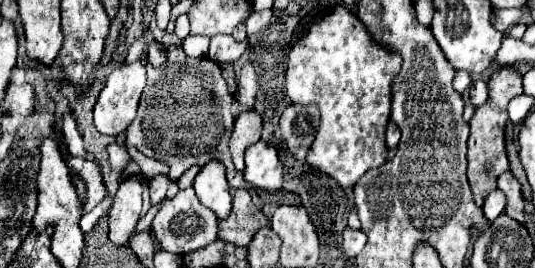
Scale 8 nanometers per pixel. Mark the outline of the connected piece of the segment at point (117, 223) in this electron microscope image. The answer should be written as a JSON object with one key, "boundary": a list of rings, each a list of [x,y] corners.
{"boundary":[[[126,179],[120,183],[114,205],[108,213],[110,241],[114,245],[126,245],[136,229],[142,211],[142,183],[138,179]]]}

